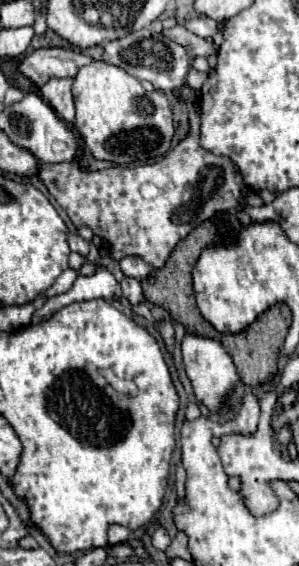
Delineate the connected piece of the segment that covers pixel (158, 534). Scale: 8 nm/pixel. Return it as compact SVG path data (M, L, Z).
M158 528L154 534L152 534L152 546L154 548L158 548L158 550L166 550L168 546L170 546L170 536L168 536L168 532L164 530L164 528Z

